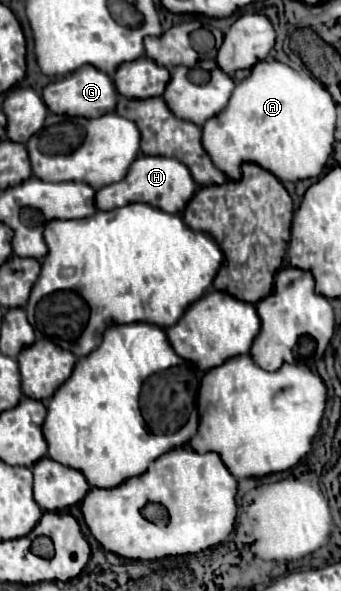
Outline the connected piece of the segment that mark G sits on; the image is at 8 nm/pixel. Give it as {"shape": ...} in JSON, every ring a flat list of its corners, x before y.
{"shape":[[85,65,81,69,77,69,75,73,55,81,55,83,49,83,45,89,43,89,43,101,47,105,49,111,57,113,57,115,71,115,71,117,101,117,103,113,111,113,117,105,117,91,115,91,115,85,113,85,113,79,91,67,91,65]]}

